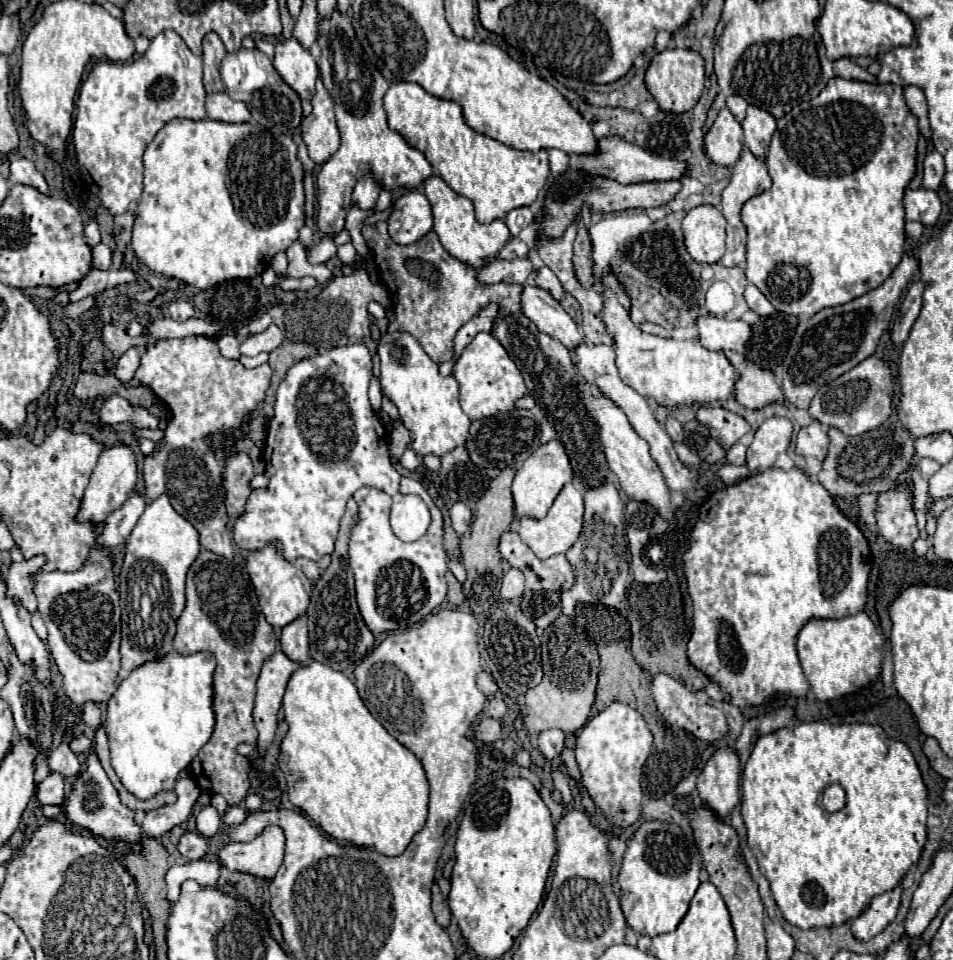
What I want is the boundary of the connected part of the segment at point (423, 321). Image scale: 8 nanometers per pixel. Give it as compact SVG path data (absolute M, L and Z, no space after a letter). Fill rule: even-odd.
M378 222L374 226L364 226L362 236L368 244L368 248L374 252L374 258L382 270L384 286L392 294L394 314L396 318L390 322L388 332L408 332L412 334L424 348L424 352L436 362L442 364L452 358L452 338L456 330L476 314L476 310L484 308L488 302L498 302L502 306L500 316L508 312L520 312L520 296L522 286L520 284L482 284L478 282L476 274L478 268L472 268L470 264L456 260L450 256L436 234L430 236L430 244L414 242L410 246L396 244L388 234L388 224ZM408 260L420 260L428 262L430 266L426 274L414 274L408 270Z

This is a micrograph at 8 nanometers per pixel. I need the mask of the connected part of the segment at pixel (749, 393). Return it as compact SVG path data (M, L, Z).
M726 352L726 356L740 372L740 382L736 382L734 396L742 406L758 410L774 402L788 404L772 370L758 366L756 362L740 356L738 352Z

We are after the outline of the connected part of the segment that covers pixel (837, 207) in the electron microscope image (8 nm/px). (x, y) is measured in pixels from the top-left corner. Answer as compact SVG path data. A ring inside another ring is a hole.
M832 78L828 80L826 88L812 100L800 102L794 106L788 114L784 114L778 120L778 128L772 136L770 148L766 152L766 166L772 174L772 188L764 190L762 194L756 194L750 198L742 208L742 222L748 232L746 242L746 278L752 282L766 298L768 302L784 314L792 314L798 318L810 318L822 308L828 306L840 306L846 304L858 296L864 296L866 292L878 288L898 266L904 250L904 190L914 178L916 172L916 144L920 138L918 130L918 118L910 112L910 108L904 102L902 88L896 84L870 84L860 80L844 80L844 78Z

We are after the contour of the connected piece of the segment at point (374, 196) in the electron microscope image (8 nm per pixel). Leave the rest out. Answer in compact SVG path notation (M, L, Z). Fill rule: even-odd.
M368 172L358 180L358 184L354 188L352 206L358 206L360 210L370 210L370 208L374 208L374 204L378 200L378 194L380 194L378 180L372 172Z

